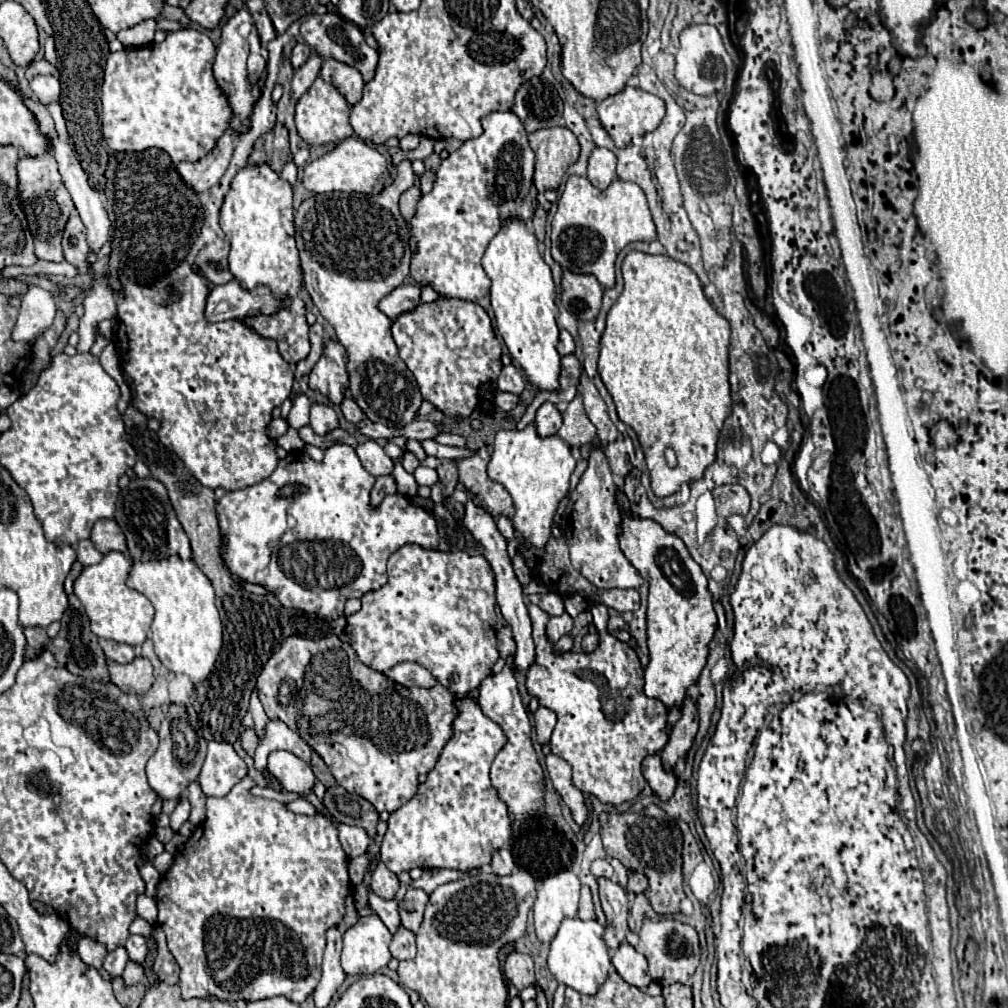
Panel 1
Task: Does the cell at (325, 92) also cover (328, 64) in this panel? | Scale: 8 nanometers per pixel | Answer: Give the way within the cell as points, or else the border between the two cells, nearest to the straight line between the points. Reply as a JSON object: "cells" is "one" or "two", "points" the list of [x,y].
{"cells":"two","points":[[320,76],[325,81],[335,84],[337,86],[337,89],[345,96],[347,103],[349,103],[349,105],[352,106]]}

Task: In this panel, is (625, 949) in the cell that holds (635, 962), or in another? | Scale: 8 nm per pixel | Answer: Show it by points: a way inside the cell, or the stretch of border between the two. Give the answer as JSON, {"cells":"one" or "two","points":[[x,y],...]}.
{"cells":"one","points":[[628,956]]}

